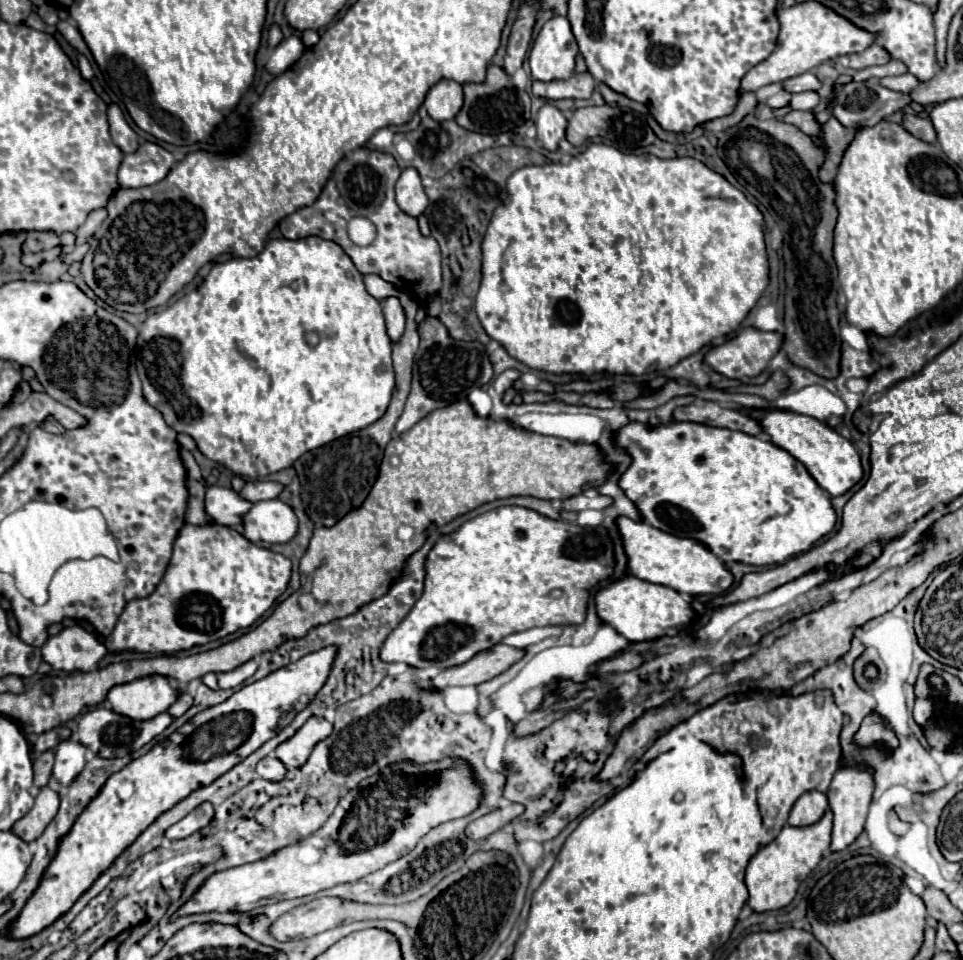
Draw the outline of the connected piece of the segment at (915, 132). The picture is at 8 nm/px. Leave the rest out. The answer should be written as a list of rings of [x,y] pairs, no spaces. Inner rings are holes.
[[[904,114],[902,126],[916,138],[924,142],[936,142],[936,132],[932,128],[932,122],[926,116],[920,114]]]

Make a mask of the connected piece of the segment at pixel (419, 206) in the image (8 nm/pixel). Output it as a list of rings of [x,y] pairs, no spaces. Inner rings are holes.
[[[416,168],[402,170],[396,182],[396,204],[410,216],[420,216],[426,210],[428,198],[424,194],[424,186]]]

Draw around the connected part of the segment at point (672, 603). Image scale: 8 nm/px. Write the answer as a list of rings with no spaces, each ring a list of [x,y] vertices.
[[[624,576],[620,580],[610,582],[606,588],[598,590],[594,596],[596,612],[602,622],[610,624],[618,634],[628,638],[630,642],[654,640],[660,636],[674,636],[686,630],[696,618],[694,610],[686,602],[686,598],[662,584],[652,584],[634,576]]]

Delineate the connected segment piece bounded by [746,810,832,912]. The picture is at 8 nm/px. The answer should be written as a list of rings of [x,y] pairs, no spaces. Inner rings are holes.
[[[826,810],[826,814],[810,826],[784,826],[782,832],[764,848],[758,850],[758,854],[750,860],[746,868],[746,886],[750,892],[748,904],[756,912],[768,912],[784,908],[792,902],[800,880],[804,880],[820,862],[822,854],[830,848],[832,836],[832,812]]]

